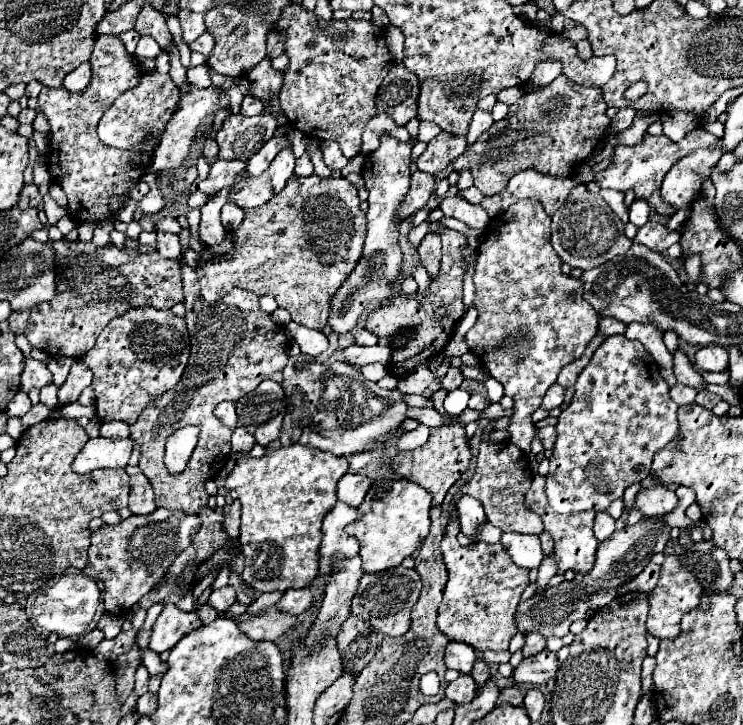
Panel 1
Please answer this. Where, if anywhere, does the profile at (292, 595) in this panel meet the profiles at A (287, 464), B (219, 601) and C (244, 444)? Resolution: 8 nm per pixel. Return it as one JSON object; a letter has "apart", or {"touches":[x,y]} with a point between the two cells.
{"A":{"touches":[296,588]},"B":"apart","C":"apart"}

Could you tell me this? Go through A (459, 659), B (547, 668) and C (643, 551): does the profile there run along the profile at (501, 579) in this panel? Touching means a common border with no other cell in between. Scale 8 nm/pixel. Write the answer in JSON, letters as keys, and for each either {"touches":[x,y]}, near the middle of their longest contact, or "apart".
{"A":{"touches":[466,643]},"B":"apart","C":{"touches":[514,616]}}

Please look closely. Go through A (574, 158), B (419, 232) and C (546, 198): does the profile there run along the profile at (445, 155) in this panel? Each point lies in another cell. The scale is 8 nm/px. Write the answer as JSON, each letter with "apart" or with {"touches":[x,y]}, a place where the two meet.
{"A":{"touches":[457,157]},"B":"apart","C":"apart"}

